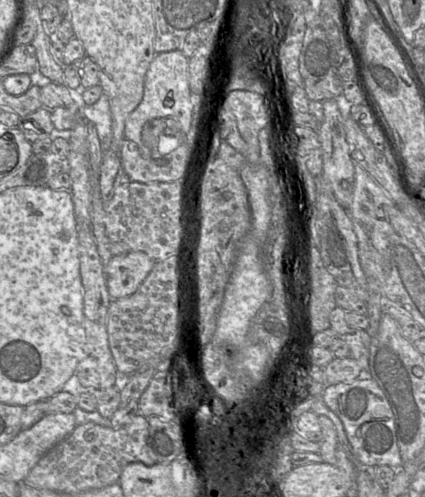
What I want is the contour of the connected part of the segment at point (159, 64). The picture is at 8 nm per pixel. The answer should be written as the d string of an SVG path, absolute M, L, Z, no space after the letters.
M180 51L157 53L151 61L144 79L143 98L125 122L124 136L134 141L147 159L158 159L159 138L173 124L173 131L188 133L192 124L193 105L188 80L189 59Z

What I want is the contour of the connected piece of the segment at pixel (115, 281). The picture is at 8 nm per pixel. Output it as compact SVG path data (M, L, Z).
M140 251L113 256L104 266L106 283L112 300L135 293L155 263L146 253Z

